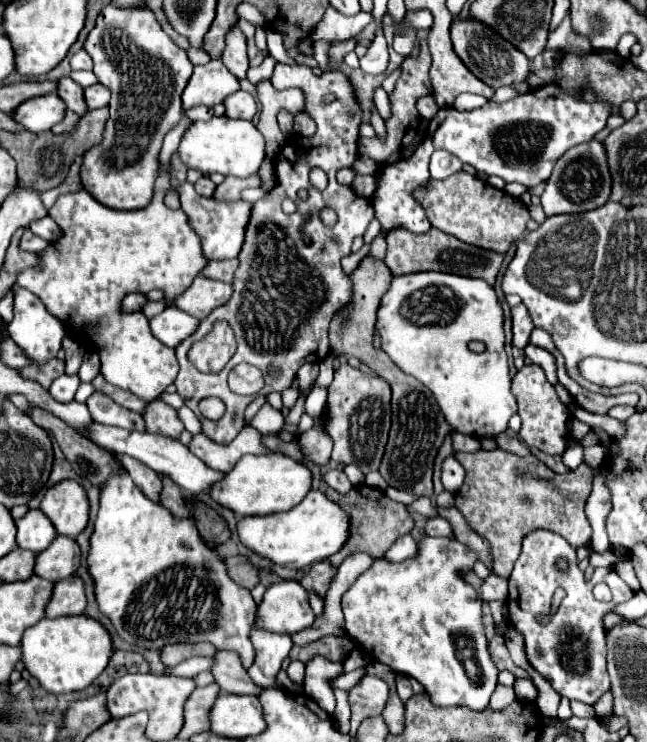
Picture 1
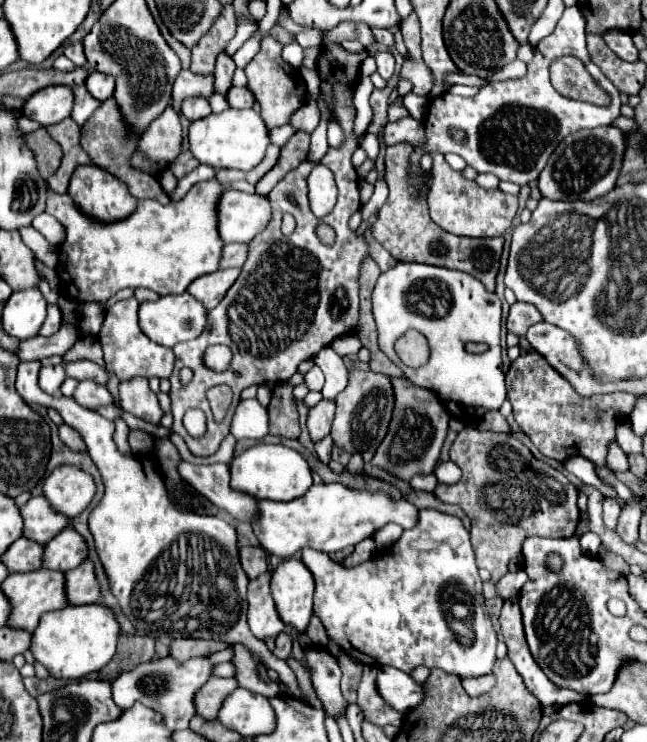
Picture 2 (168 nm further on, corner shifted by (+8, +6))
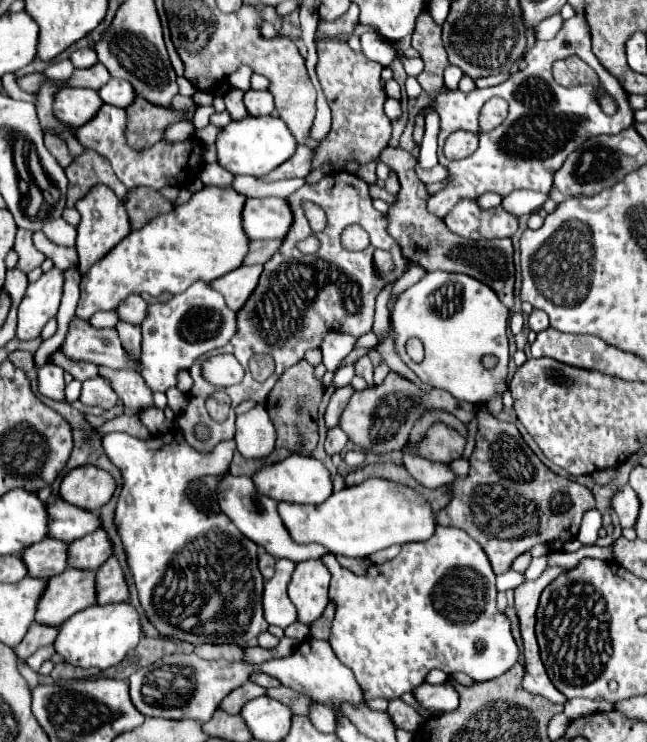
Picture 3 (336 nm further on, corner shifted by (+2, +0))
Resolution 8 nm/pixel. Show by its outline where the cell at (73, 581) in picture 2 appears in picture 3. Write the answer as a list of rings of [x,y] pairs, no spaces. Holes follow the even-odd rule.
[[[117,557],[105,561],[105,565],[97,571],[97,603],[121,603],[129,599],[129,587],[125,583],[125,575],[119,567]]]

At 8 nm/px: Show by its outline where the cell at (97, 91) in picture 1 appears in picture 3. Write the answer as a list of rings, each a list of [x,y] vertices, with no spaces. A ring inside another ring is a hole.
[[[111,79],[105,87],[99,89],[99,95],[105,103],[115,107],[129,107],[137,97],[133,93],[133,85],[129,85],[129,81],[123,79]]]

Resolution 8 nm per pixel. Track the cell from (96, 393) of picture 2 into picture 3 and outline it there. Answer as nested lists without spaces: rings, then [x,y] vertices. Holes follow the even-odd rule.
[[[101,377],[83,381],[83,389],[81,389],[81,397],[79,401],[83,405],[97,405],[101,409],[111,409],[119,397],[115,395],[115,391],[109,387],[109,383]]]

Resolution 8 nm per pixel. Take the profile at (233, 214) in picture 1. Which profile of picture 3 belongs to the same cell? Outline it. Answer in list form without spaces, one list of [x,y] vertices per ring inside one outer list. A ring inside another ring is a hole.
[[[261,197],[247,199],[243,209],[243,227],[251,241],[255,239],[283,239],[293,225],[293,211],[289,209],[289,201],[281,197]]]

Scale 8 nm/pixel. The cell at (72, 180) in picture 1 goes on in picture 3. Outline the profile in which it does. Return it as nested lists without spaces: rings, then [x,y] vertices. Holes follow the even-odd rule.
[[[85,151],[81,157],[77,157],[67,169],[69,177],[69,191],[67,191],[67,207],[75,207],[79,199],[83,199],[95,185],[107,185],[115,191],[115,195],[125,203],[127,189],[117,181],[117,175],[113,173],[109,161],[105,161],[101,155],[93,151]]]

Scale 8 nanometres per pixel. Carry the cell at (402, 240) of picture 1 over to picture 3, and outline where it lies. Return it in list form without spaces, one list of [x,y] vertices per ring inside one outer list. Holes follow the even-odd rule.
[[[387,147],[381,157],[377,161],[371,161],[359,168],[358,177],[363,179],[367,184],[374,184],[372,176],[376,173],[378,162],[389,165],[401,183],[401,191],[399,191],[399,201],[395,205],[391,205],[389,209],[389,235],[401,245],[403,255],[409,261],[419,263],[421,267],[425,267],[427,271],[449,271],[449,273],[465,273],[469,277],[475,277],[479,281],[483,281],[485,285],[489,285],[501,299],[503,305],[507,305],[507,309],[513,309],[515,305],[515,295],[513,295],[513,287],[515,287],[515,265],[513,265],[513,245],[511,239],[481,239],[481,241],[471,241],[471,239],[463,239],[455,233],[451,233],[447,229],[447,225],[437,219],[435,215],[431,215],[427,211],[427,189],[425,183],[419,181],[419,177],[415,175],[415,163],[417,159],[403,151],[403,149],[395,149],[395,147]]]

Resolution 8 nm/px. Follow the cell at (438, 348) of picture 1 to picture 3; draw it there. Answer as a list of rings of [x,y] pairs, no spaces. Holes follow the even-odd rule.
[[[433,271],[397,299],[391,325],[395,331],[397,353],[423,383],[445,389],[459,401],[475,405],[491,401],[495,393],[503,395],[507,391],[508,319],[509,309],[501,305],[497,293],[485,283],[461,273]],[[411,337],[421,339],[425,345],[425,359],[421,363],[411,361],[405,353],[405,343]],[[483,355],[495,355],[497,367],[491,371],[485,369],[481,365]]]

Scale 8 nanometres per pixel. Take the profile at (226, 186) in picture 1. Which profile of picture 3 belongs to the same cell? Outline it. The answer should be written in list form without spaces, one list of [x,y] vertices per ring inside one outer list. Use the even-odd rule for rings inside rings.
[[[299,145],[295,155],[285,161],[283,165],[279,165],[273,173],[269,173],[267,177],[263,177],[265,181],[279,181],[279,179],[293,179],[293,177],[307,177],[311,171],[311,161],[313,161],[313,149]]]

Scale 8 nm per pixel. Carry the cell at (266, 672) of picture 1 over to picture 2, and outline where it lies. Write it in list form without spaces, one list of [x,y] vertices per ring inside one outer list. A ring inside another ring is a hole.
[[[269,573],[259,575],[257,579],[249,581],[249,591],[247,591],[247,603],[249,603],[247,623],[249,623],[251,633],[259,641],[265,641],[267,637],[275,637],[285,627],[271,599],[269,579],[271,579]]]

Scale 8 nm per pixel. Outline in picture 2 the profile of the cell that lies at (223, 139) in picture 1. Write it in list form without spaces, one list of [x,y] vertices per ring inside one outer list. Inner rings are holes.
[[[225,109],[223,113],[211,113],[209,117],[191,121],[189,125],[189,151],[199,163],[207,163],[215,169],[241,169],[249,171],[257,167],[269,145],[269,131],[253,109]]]

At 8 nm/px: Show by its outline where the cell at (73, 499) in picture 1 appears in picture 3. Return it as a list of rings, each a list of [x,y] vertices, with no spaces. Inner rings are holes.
[[[83,465],[79,469],[69,471],[63,477],[59,493],[71,505],[99,511],[113,497],[115,489],[117,489],[117,483],[113,475],[109,475],[99,467]]]

